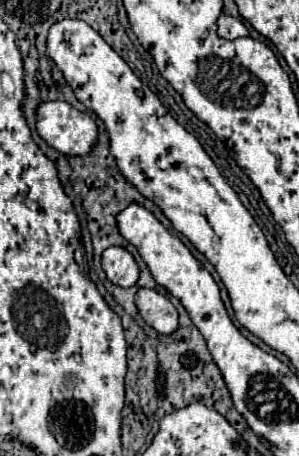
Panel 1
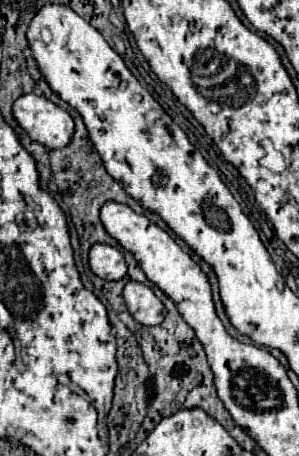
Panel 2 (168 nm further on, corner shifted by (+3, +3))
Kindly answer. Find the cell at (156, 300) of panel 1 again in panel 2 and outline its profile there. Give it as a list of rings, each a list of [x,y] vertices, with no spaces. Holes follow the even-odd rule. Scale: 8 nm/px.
[[[128,282],[124,286],[124,302],[130,316],[144,326],[156,326],[164,320],[166,310],[162,302],[154,296],[148,286],[140,282]]]

